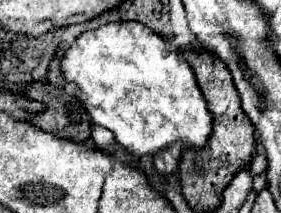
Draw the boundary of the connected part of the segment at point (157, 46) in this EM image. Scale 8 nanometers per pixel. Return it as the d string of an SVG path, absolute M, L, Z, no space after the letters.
M115 22L101 24L95 30L87 30L77 36L77 40L65 50L61 58L61 76L65 82L75 84L83 94L85 110L89 112L93 124L111 130L117 144L127 148L135 156L155 154L163 146L173 142L183 142L185 148L205 144L211 132L211 114L207 110L205 98L195 82L195 74L187 60L177 52L167 52L165 40L151 28L139 22Z

